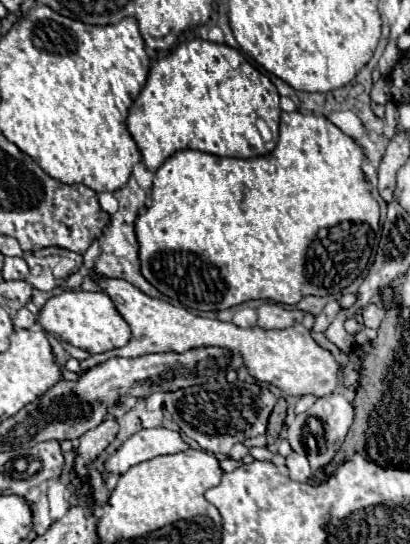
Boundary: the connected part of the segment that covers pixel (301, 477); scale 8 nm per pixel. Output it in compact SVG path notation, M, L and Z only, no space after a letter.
M291 453L287 457L287 469L289 469L289 477L293 481L307 481L311 477L309 461L307 461L307 457L303 457L299 453Z

